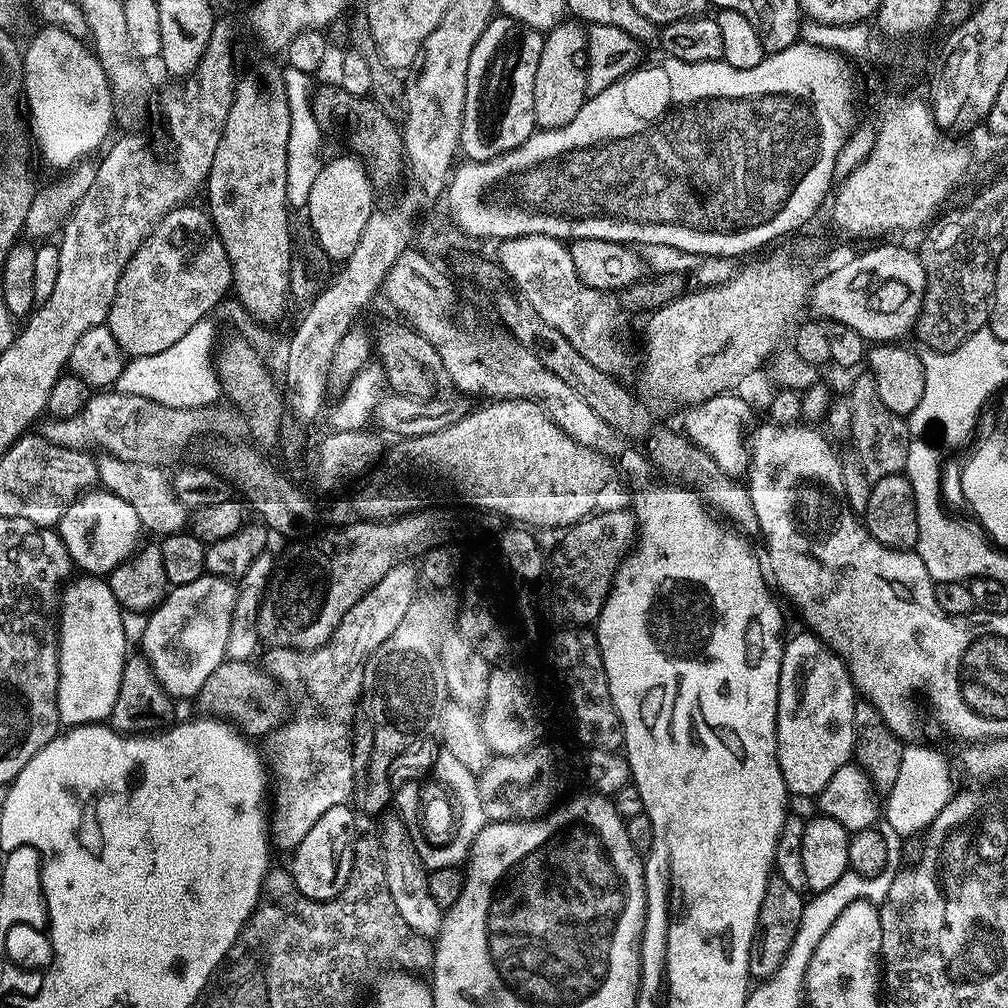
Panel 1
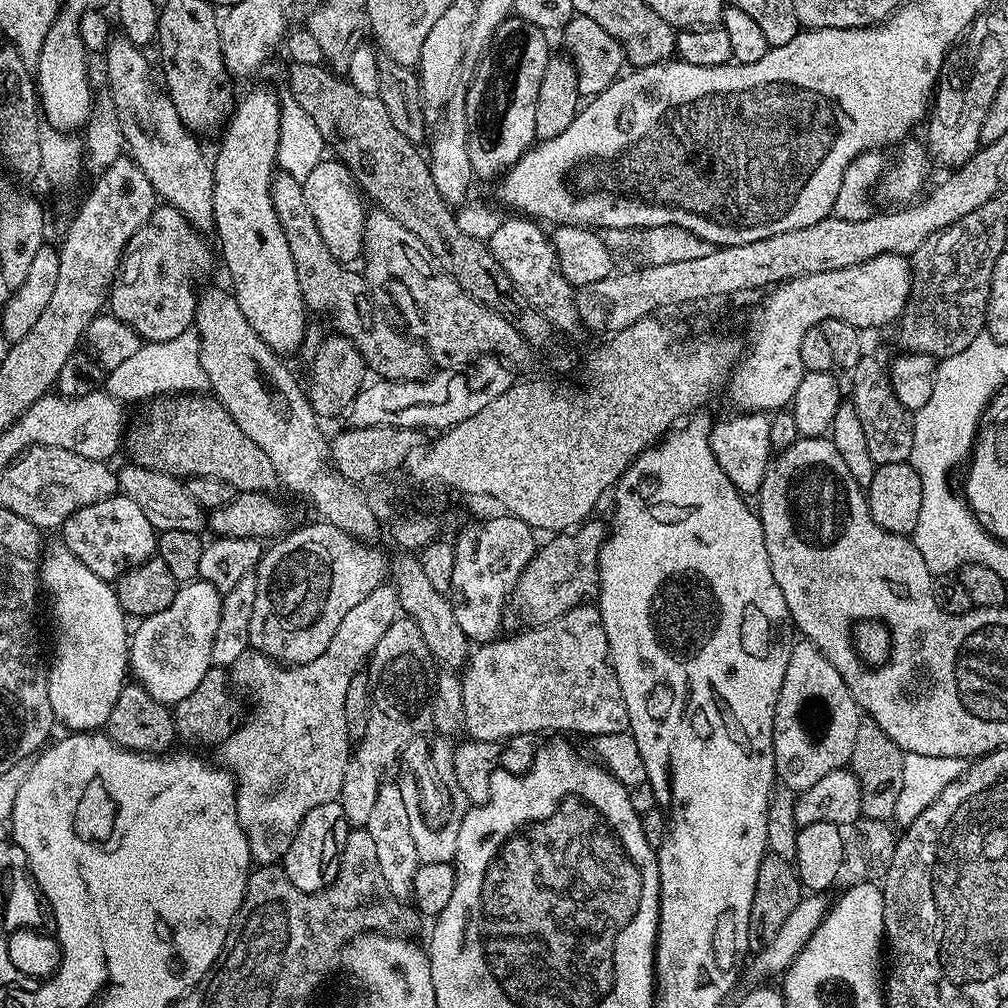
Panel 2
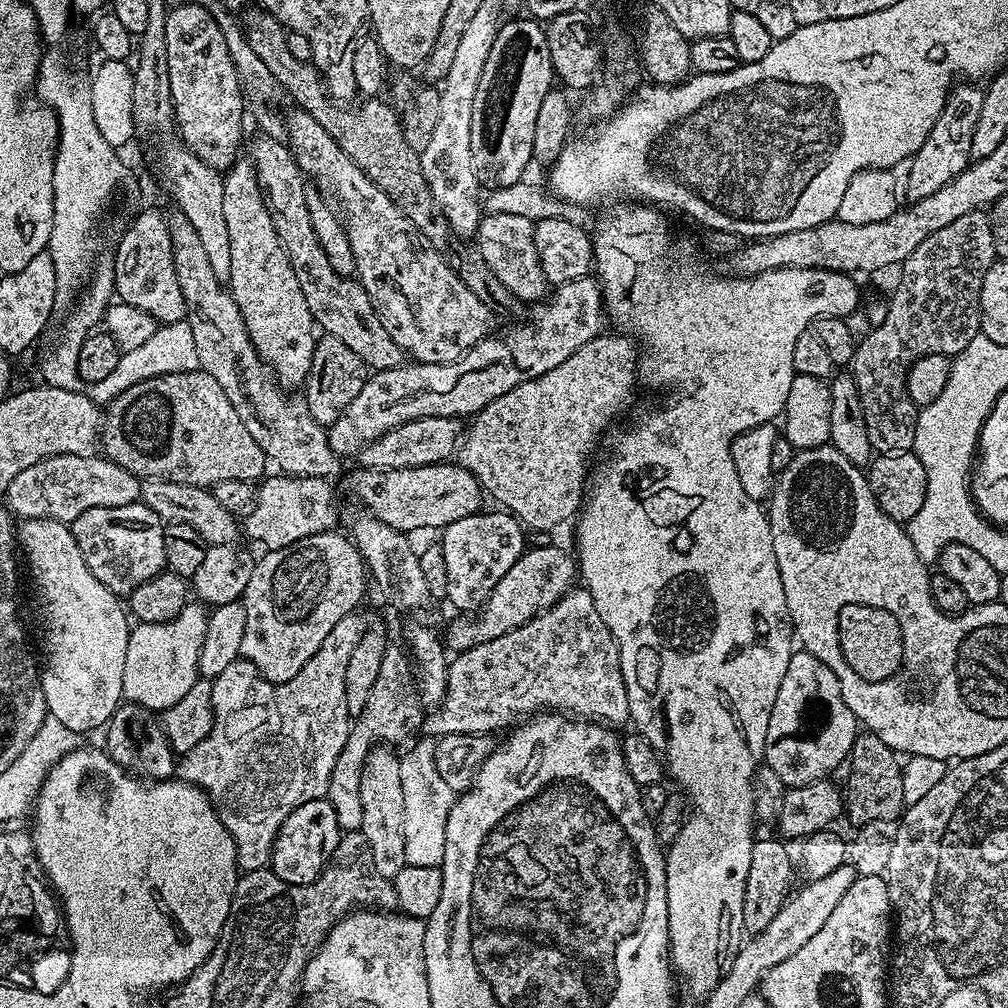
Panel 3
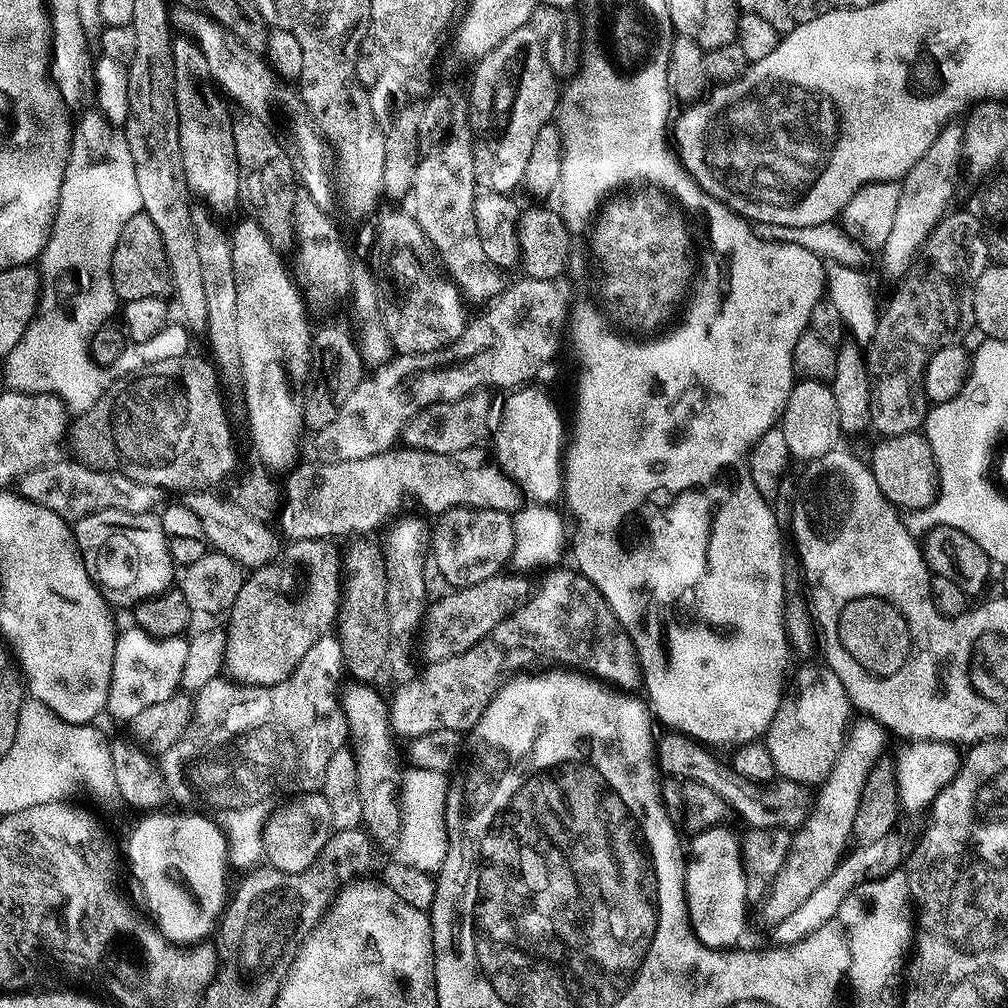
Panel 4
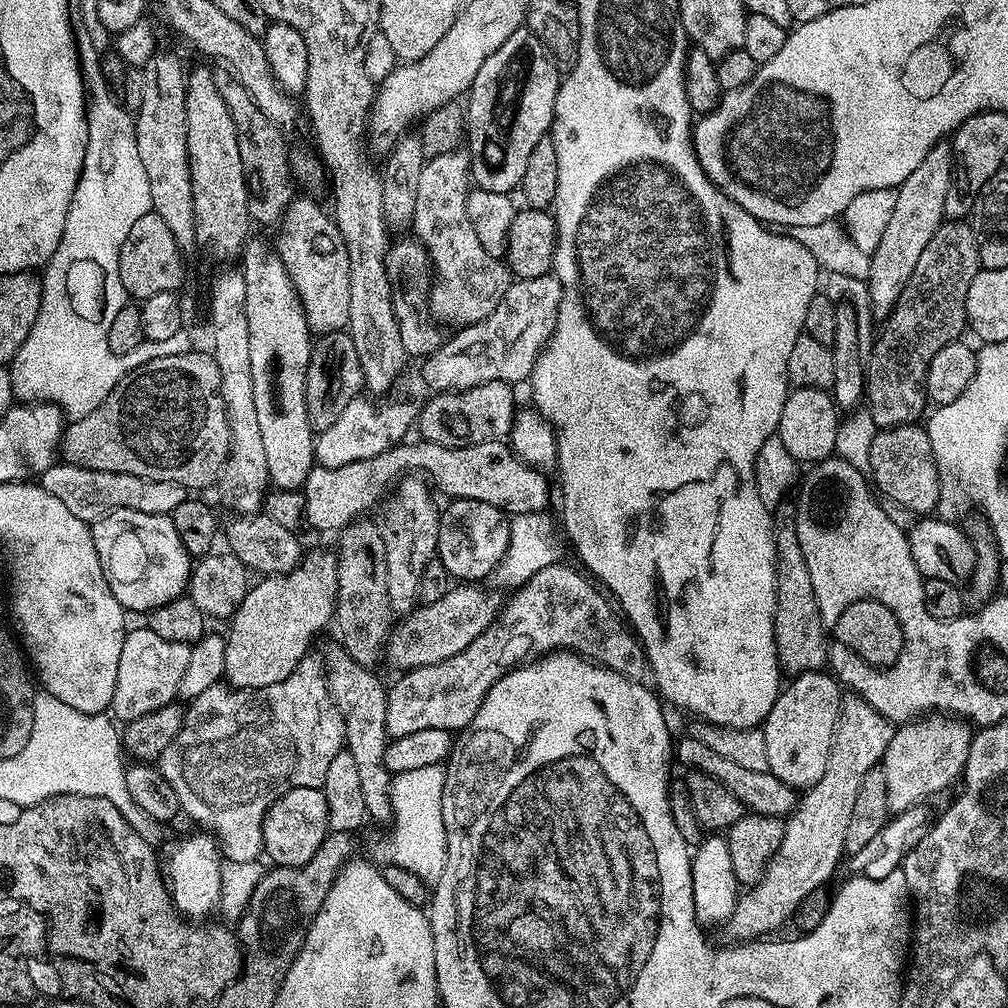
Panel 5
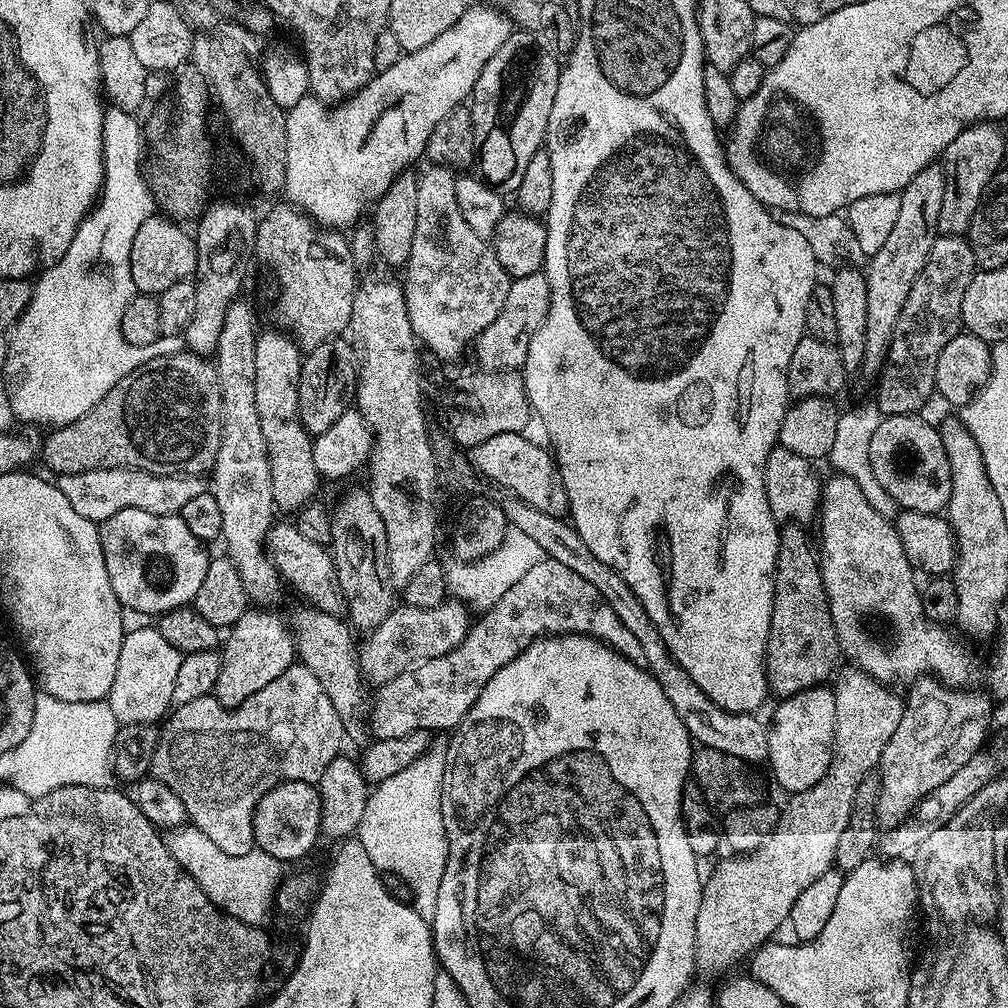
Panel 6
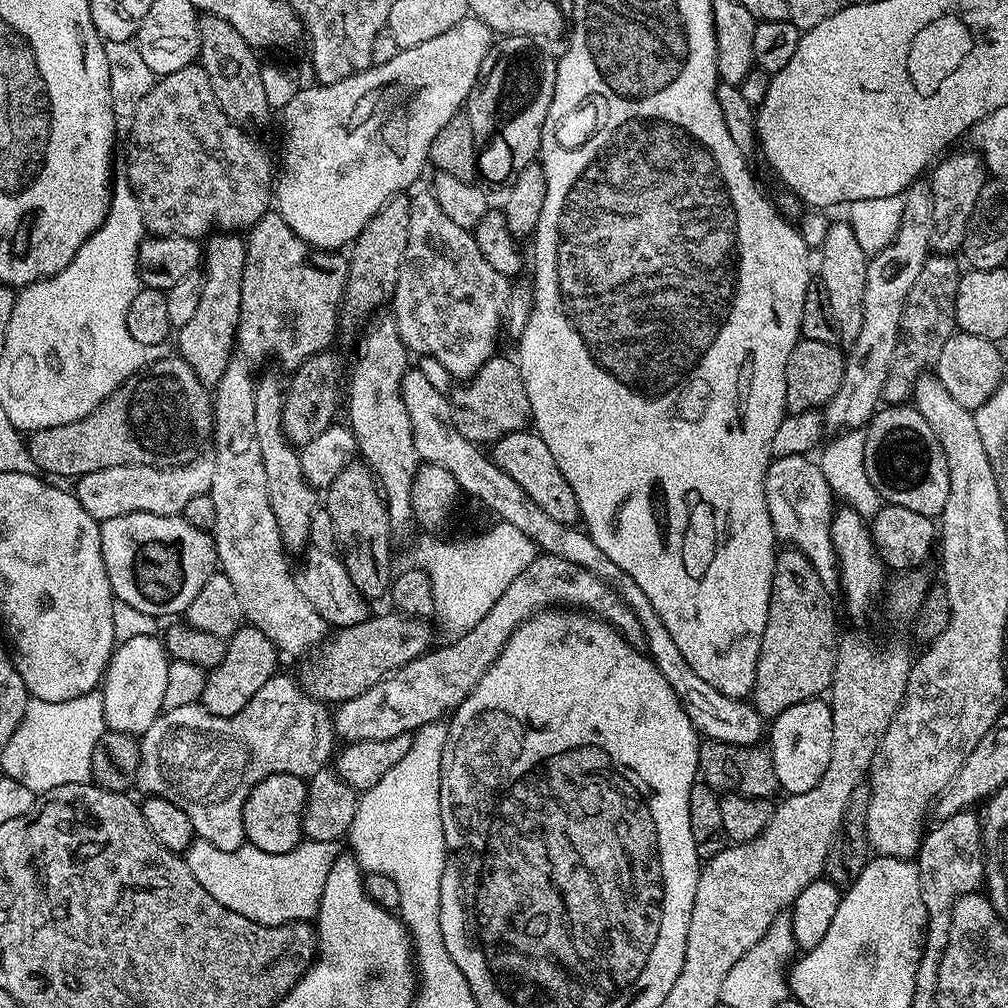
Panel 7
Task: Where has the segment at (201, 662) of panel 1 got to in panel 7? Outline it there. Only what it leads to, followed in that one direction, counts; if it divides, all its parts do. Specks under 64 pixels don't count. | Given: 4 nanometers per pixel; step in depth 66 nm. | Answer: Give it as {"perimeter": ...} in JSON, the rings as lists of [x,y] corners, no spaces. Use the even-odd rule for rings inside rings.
{"perimeter":[[[156,636],[122,640],[112,649],[102,681],[104,723],[109,733],[122,732],[139,738],[165,711],[169,659],[167,648]]]}

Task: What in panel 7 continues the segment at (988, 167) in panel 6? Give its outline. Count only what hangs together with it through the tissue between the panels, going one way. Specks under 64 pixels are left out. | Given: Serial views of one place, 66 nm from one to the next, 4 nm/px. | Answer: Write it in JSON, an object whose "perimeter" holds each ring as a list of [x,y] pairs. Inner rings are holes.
{"perimeter":[[[975,150],[956,151],[949,151],[931,169],[933,172],[930,183],[934,198],[934,214],[930,217],[930,249],[936,254],[956,254],[963,249],[966,226],[970,226],[970,214],[974,214],[978,194],[982,194],[986,183],[986,169],[980,153]]]}

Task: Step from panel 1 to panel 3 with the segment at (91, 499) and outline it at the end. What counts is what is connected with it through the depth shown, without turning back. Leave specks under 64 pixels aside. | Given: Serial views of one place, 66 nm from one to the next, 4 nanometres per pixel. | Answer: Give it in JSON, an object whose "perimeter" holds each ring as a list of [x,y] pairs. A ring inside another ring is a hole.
{"perimeter":[[[143,502],[86,510],[86,514],[78,514],[78,518],[72,521],[70,527],[74,534],[74,542],[78,542],[78,550],[82,550],[82,558],[86,562],[90,574],[94,574],[94,578],[98,578],[98,582],[102,582],[102,586],[110,589],[115,596],[126,598],[138,586],[142,586],[142,582],[165,571],[165,525],[158,518],[158,514],[154,514],[154,510],[147,508]]]}

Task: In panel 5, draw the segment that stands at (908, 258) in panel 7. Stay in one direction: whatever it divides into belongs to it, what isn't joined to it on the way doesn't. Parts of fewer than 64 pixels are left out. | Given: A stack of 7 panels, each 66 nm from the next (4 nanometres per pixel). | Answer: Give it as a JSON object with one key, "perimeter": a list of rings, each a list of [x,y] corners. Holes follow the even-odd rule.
{"perimeter":[[[951,143],[935,144],[922,158],[921,164],[910,173],[910,178],[895,189],[897,201],[894,212],[887,223],[886,232],[877,249],[872,252],[868,264],[868,304],[879,318],[886,318],[894,310],[914,266],[918,266],[918,257],[926,250],[926,242],[934,238],[940,225],[945,223],[944,207],[946,194],[954,183],[954,153]]]}

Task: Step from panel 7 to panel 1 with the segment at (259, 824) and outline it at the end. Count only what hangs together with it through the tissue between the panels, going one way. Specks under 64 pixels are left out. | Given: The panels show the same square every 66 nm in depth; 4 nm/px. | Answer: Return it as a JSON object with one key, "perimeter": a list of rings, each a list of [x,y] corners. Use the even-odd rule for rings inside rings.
{"perimeter":[[[348,804],[330,806],[314,826],[306,833],[306,838],[291,853],[290,871],[292,881],[298,890],[311,900],[332,900],[346,886],[352,869],[352,812]]]}

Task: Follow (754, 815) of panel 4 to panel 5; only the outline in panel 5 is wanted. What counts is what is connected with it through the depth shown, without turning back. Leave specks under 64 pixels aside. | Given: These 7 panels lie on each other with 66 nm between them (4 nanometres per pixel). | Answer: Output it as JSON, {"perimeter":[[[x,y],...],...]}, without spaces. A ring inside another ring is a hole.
{"perimeter":[[[695,735],[684,736],[675,741],[674,744],[674,760],[677,765],[685,764],[685,769],[704,772],[708,776],[712,776],[740,799],[740,803],[744,805],[749,813],[757,816],[779,816],[787,818],[792,815],[792,809],[798,803],[798,794],[788,784],[783,784],[774,773],[770,771],[758,772],[754,770],[745,770],[742,766],[738,766],[733,760],[728,760],[724,756],[720,756],[710,746],[706,746]]]}

